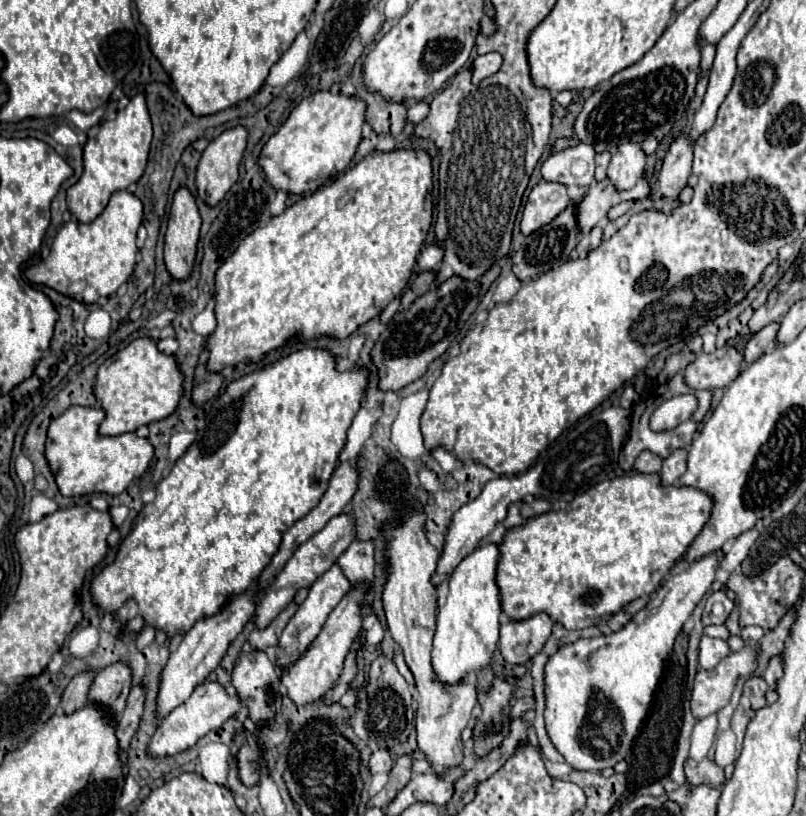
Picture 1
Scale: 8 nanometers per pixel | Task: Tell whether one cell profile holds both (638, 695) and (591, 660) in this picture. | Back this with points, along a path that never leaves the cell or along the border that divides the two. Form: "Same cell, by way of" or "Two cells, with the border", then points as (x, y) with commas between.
Same cell, by way of (603, 660)

